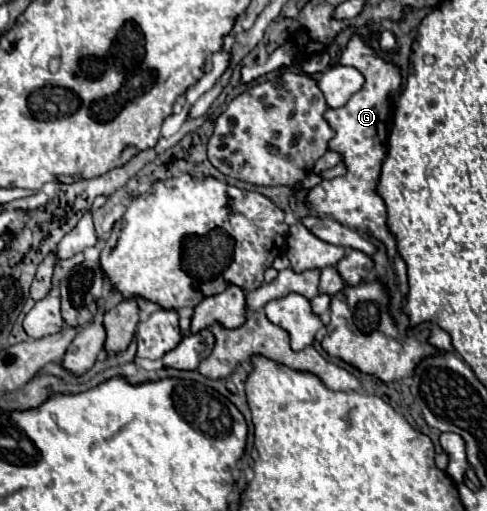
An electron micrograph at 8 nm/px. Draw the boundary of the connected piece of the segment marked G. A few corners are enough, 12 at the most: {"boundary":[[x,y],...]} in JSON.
{"boundary":[[358,35],[340,65],[366,79],[324,113],[348,173],[308,193],[314,213],[386,245],[378,177],[400,73]]}

